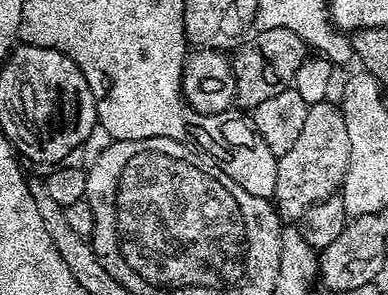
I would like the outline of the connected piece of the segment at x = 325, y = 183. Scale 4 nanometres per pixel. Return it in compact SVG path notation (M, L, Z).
M331 102L309 105L307 118L303 120L303 129L295 145L291 145L291 149L278 158L272 202L282 220L300 220L305 211L311 209L311 205L334 194L345 179L351 144L347 141L347 123L343 121L340 106Z

